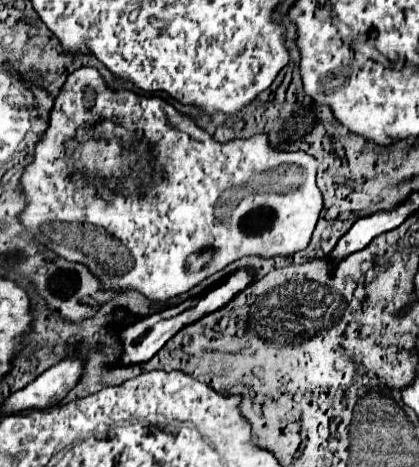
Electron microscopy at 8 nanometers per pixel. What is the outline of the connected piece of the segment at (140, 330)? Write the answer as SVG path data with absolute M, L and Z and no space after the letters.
M237 270L229 276L225 276L219 284L215 284L213 288L209 288L207 292L199 294L199 296L193 296L193 298L187 298L185 302L177 304L177 306L171 306L171 308L165 308L157 314L151 314L147 318L139 318L135 320L131 326L127 326L123 332L121 332L121 338L123 338L123 356L121 356L121 362L119 364L139 364L139 362L147 362L151 360L163 346L167 340L171 340L181 328L197 322L199 318L215 312L215 310L221 310L225 308L239 292L243 292L251 282L255 280L255 272L253 270Z

